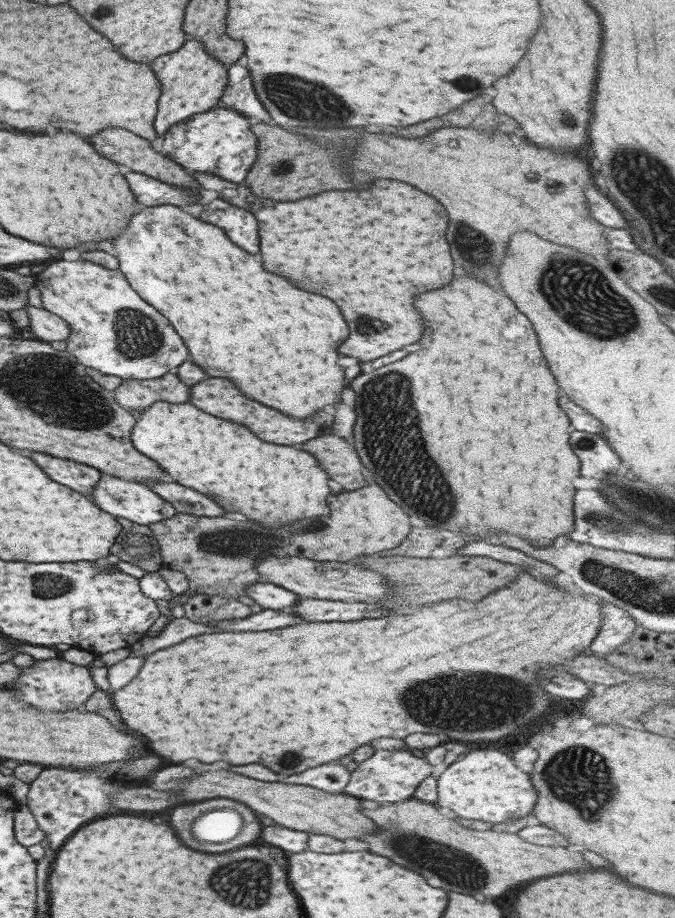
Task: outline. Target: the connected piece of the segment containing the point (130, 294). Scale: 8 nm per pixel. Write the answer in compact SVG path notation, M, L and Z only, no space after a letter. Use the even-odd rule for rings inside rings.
M53 262L45 268L45 272L34 275L33 286L40 294L41 306L51 314L62 318L69 327L69 338L65 339L65 351L77 359L82 366L93 368L101 374L116 376L122 380L149 380L172 372L187 358L187 350L169 322L145 304L127 284L127 280L119 270L109 270L95 266L91 262Z

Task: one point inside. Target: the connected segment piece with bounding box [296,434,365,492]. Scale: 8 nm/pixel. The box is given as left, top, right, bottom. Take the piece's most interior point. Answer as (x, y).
(336, 456)

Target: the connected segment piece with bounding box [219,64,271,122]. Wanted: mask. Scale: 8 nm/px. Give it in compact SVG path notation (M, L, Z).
M231 64L226 69L227 82L220 96L219 105L238 112L254 122L271 122L267 111L255 94L245 66Z

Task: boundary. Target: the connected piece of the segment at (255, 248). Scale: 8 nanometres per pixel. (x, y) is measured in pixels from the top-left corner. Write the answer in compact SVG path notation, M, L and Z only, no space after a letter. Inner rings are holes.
M215 199L203 206L203 211L199 214L198 219L221 229L233 244L237 244L245 252L249 252L249 254L259 252L257 224L255 224L251 212Z

